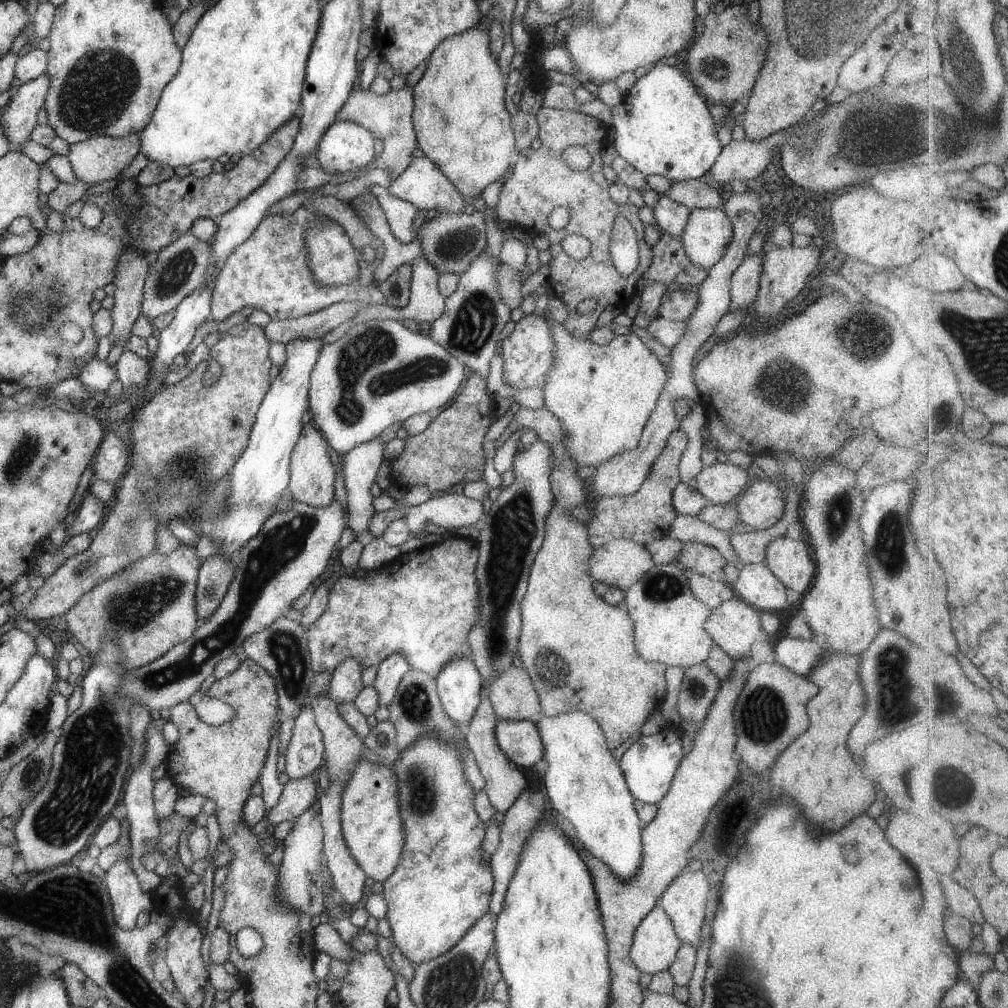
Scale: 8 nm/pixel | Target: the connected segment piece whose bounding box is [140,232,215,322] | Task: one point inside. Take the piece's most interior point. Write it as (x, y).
(184, 264)

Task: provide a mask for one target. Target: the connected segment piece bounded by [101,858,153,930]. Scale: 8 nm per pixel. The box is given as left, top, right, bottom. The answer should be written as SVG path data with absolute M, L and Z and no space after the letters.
M128 858L117 861L101 878L106 886L115 924L123 930L135 928L139 912L153 909L152 895L139 889Z

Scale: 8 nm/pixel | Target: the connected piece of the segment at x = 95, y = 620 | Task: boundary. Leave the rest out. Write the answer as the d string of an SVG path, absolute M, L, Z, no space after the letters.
M181 542L175 550L166 555L151 553L135 559L130 566L121 569L80 596L79 600L64 612L66 629L85 650L88 650L89 662L92 662L94 654L99 650L102 636L111 635L114 643L122 650L122 667L126 672L150 663L167 652L168 648L189 638L196 629L194 594L201 562L202 559L195 555L194 547Z

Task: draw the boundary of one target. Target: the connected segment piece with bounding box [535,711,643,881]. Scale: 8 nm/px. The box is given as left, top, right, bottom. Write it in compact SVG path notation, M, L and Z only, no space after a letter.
M569 711L563 714L539 717L535 724L539 733L543 758L547 770L543 778L545 794L553 808L552 814L557 818L567 818L575 828L576 840L594 857L602 860L620 881L635 875L642 851L640 832L643 823L639 820L634 807L634 798L629 792L618 761L613 759L607 748L602 728L585 711Z

